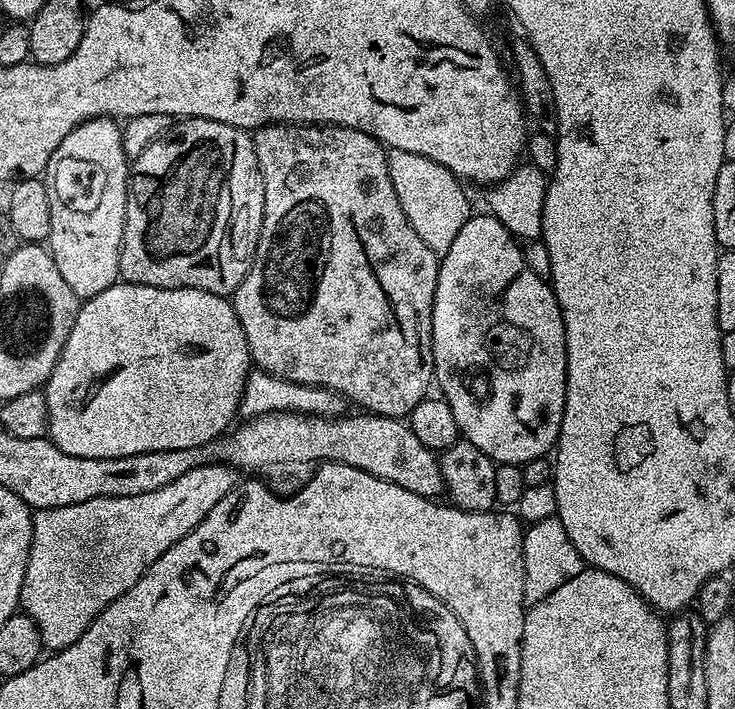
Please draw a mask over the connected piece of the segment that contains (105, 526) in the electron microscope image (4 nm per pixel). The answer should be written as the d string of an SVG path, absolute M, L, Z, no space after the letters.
M203 464L188 470L182 478L174 478L174 482L162 486L162 490L150 490L150 494L99 496L74 506L39 509L32 518L32 545L28 551L20 603L40 631L41 645L48 650L59 650L78 642L96 615L107 604L126 594L147 568L170 550L170 546L193 532L237 483L237 469L229 468L227 464Z

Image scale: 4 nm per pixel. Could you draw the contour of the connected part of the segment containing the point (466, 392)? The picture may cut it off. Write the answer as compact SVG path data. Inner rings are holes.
M490 214L473 215L458 230L458 238L454 238L454 244L450 246L444 255L439 257L440 269L438 270L438 282L434 294L434 306L432 307L432 366L434 380L442 391L442 399L448 403L450 410L454 410L454 418L460 427L460 435L468 440L482 454L486 454L497 465L518 464L523 465L531 460L547 457L556 447L556 439L560 437L562 426L562 414L566 406L566 370L568 359L566 358L566 330L564 319L560 313L560 307L556 301L556 295L552 292L551 283L547 279L539 277L527 265L524 257L524 248L521 241L512 235L506 226L502 226Z

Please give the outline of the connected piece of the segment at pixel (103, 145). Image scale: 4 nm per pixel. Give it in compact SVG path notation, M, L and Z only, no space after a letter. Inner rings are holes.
M93 116L62 138L42 173L46 194L50 194L50 234L46 247L66 286L81 301L102 294L120 276L129 171L130 158L124 152L121 125L106 116Z

